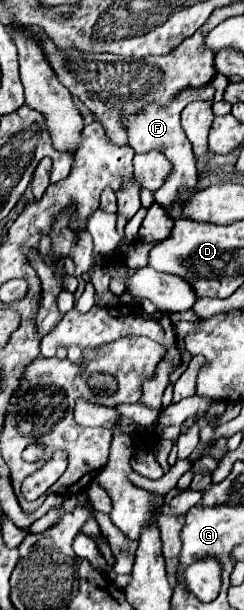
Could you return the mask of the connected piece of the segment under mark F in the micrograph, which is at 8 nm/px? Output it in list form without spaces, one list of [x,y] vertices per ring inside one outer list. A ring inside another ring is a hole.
[[[205,85],[205,87],[199,87],[199,89],[183,89],[175,101],[167,107],[161,107],[161,105],[147,105],[143,113],[131,117],[125,125],[127,125],[127,131],[129,131],[129,145],[135,149],[135,153],[149,153],[149,151],[161,151],[169,163],[173,165],[171,173],[165,177],[165,183],[153,193],[155,201],[167,211],[171,213],[175,209],[175,205],[179,203],[179,197],[181,193],[185,191],[195,191],[197,185],[199,185],[199,171],[197,171],[197,159],[191,151],[191,145],[189,145],[189,139],[185,137],[185,131],[181,129],[181,123],[179,123],[179,115],[183,111],[185,105],[193,103],[193,101],[211,101],[213,99],[213,85]]]

